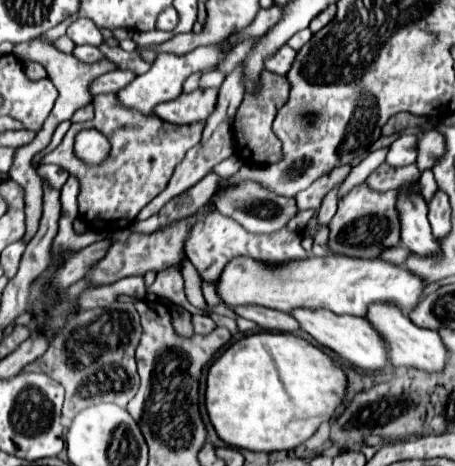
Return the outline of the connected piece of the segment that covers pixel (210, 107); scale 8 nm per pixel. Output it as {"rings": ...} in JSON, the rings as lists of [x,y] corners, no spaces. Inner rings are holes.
{"rings":[[[196,89],[188,95],[180,95],[168,105],[156,107],[156,115],[164,121],[176,123],[176,125],[186,125],[194,121],[206,121],[212,111],[216,109],[218,103],[218,89]]]}

